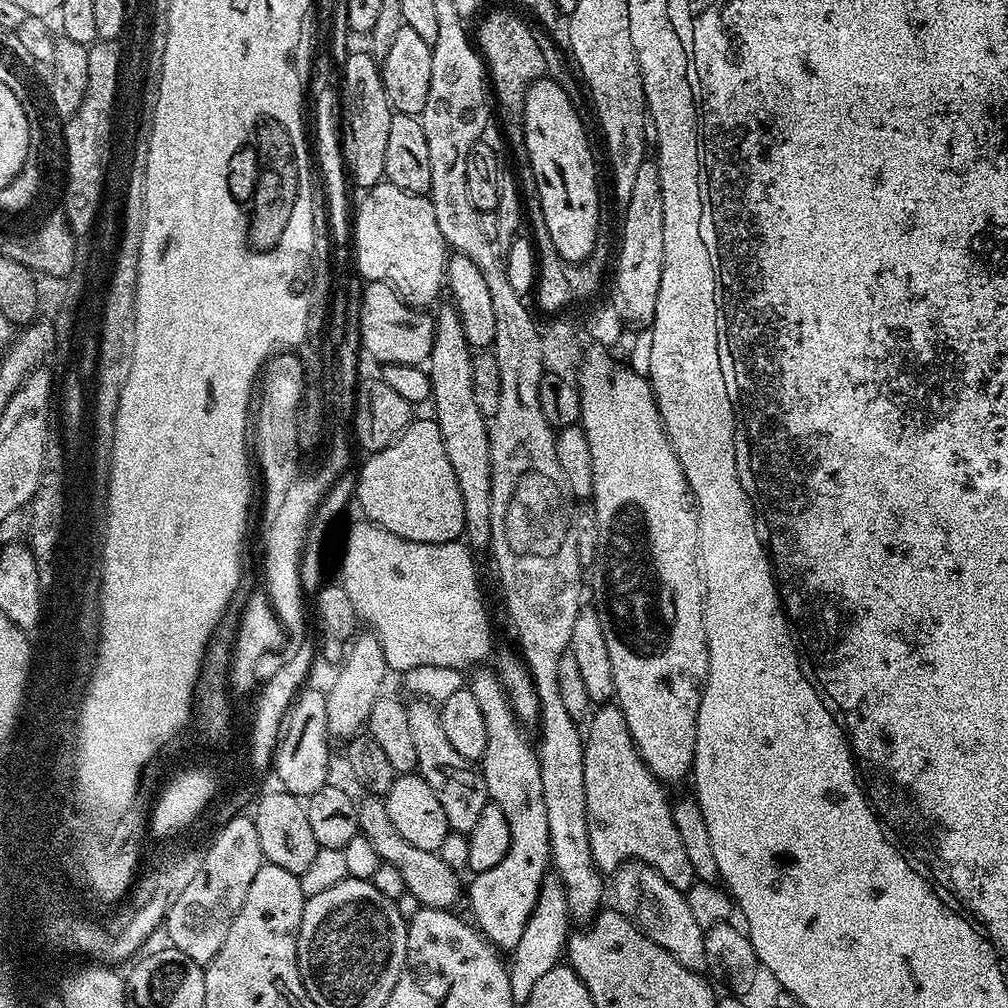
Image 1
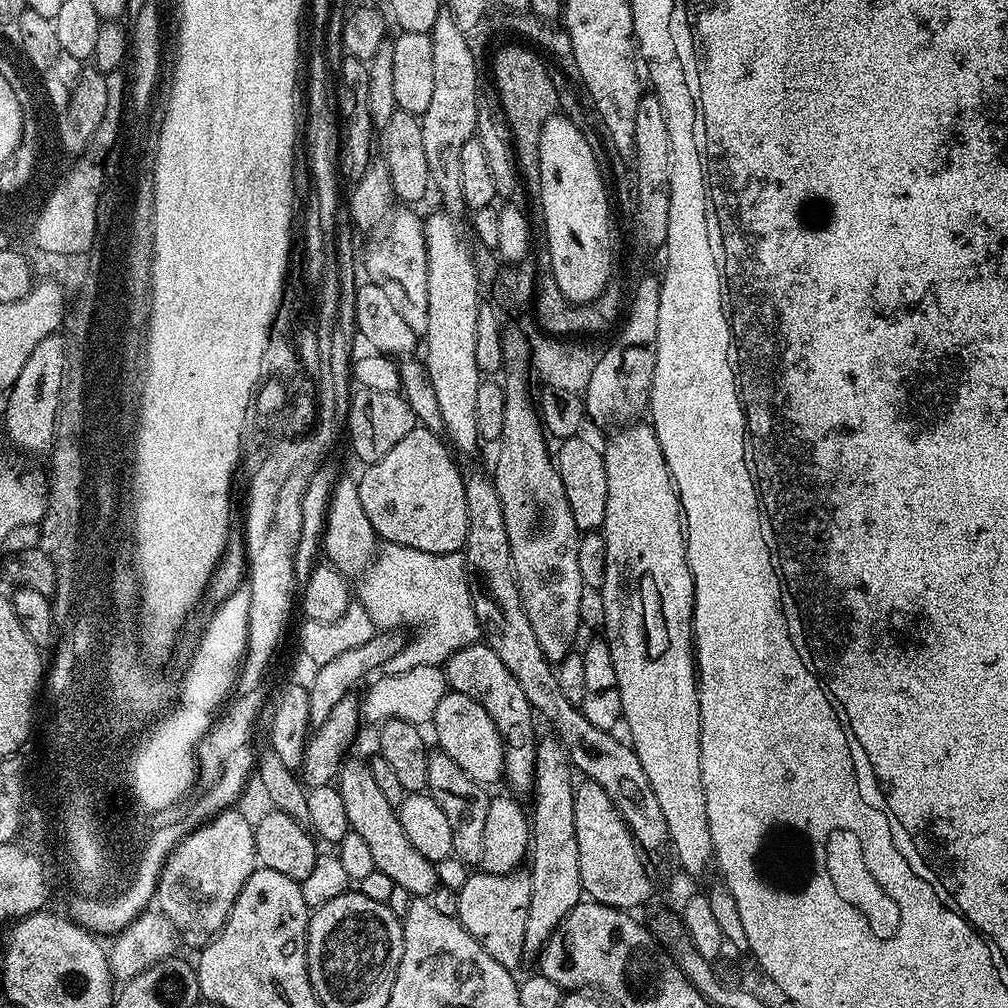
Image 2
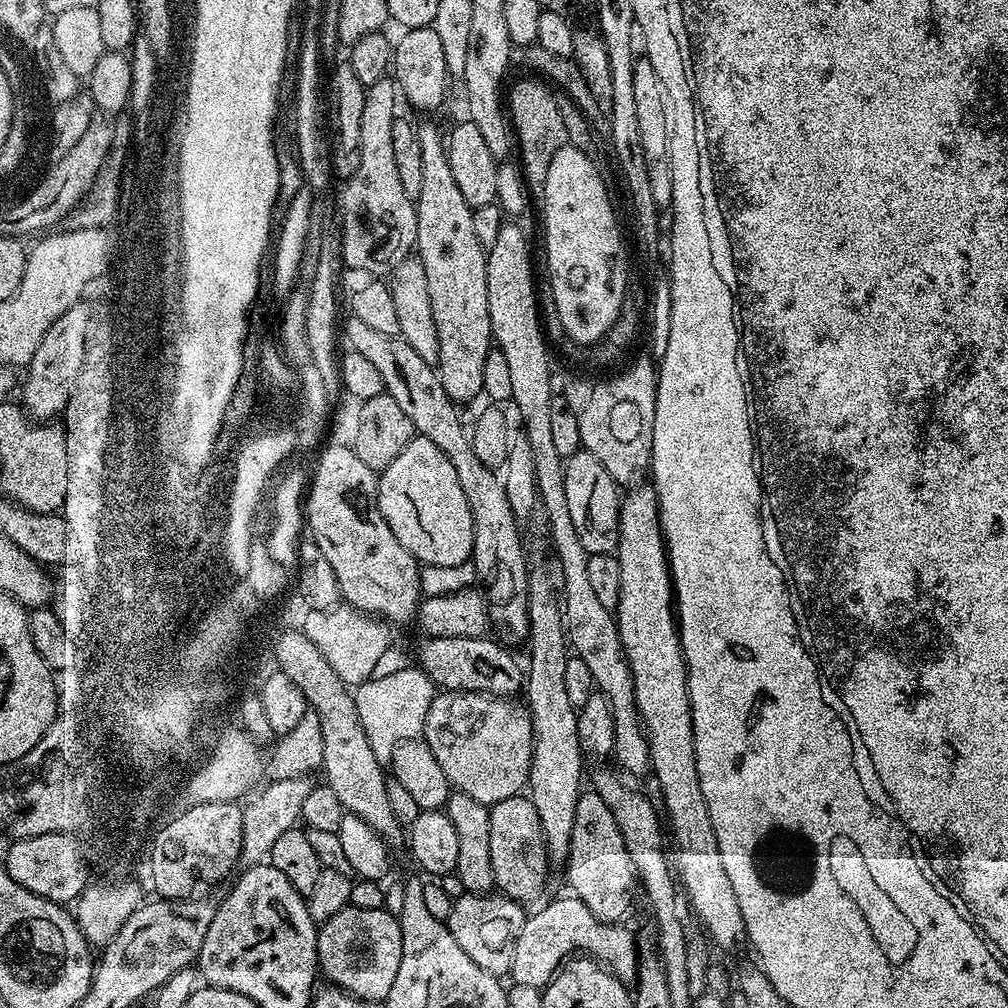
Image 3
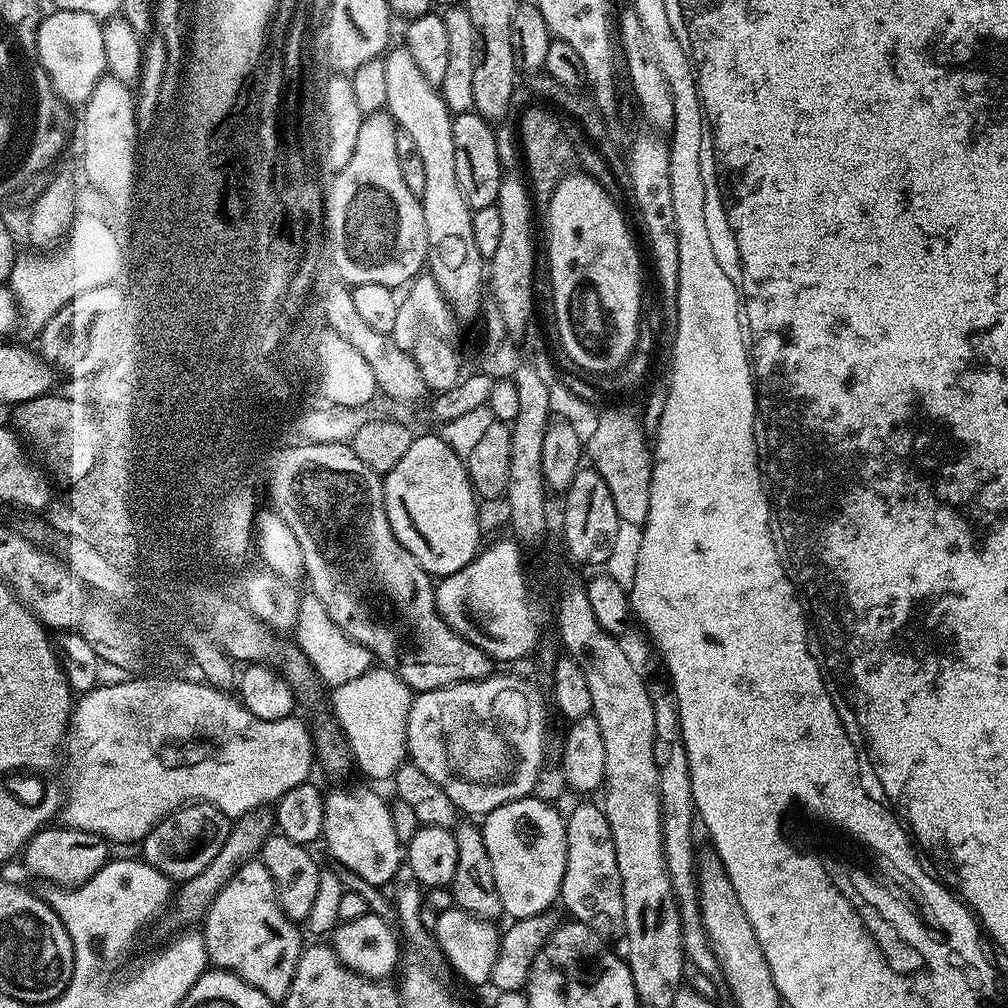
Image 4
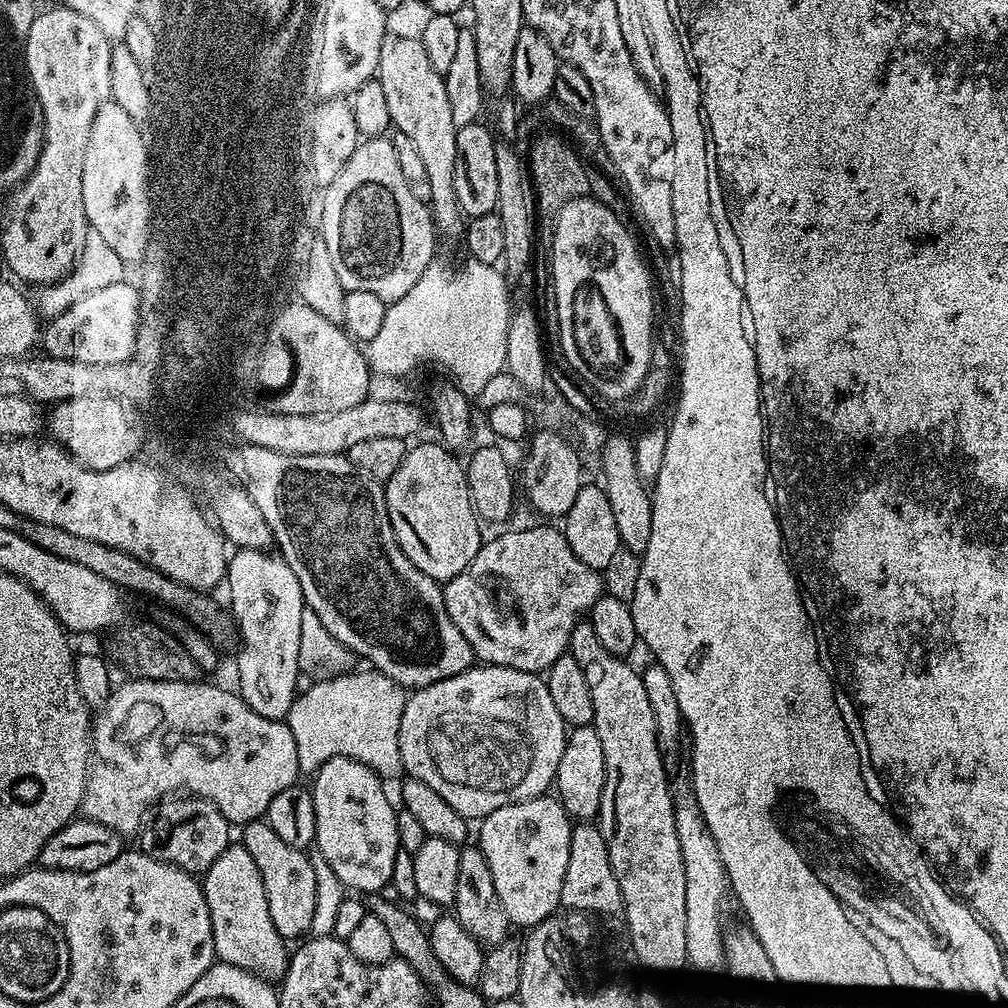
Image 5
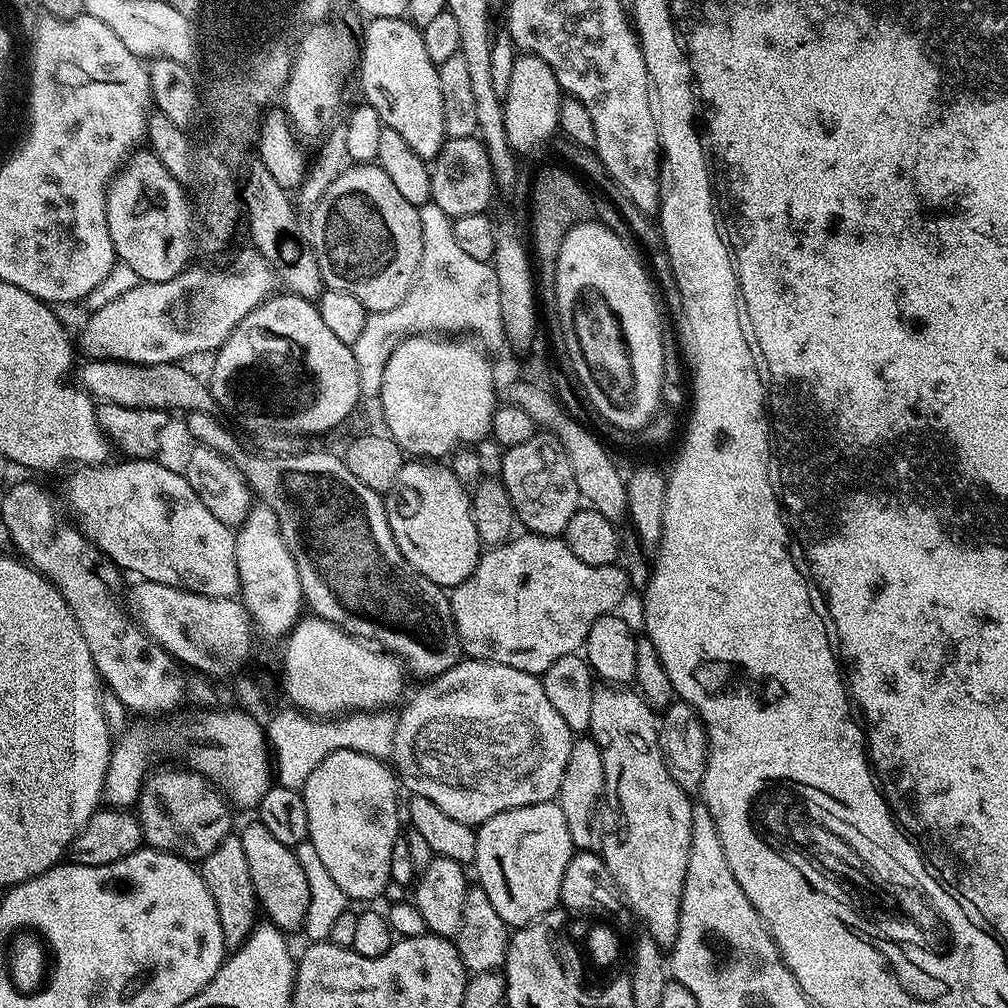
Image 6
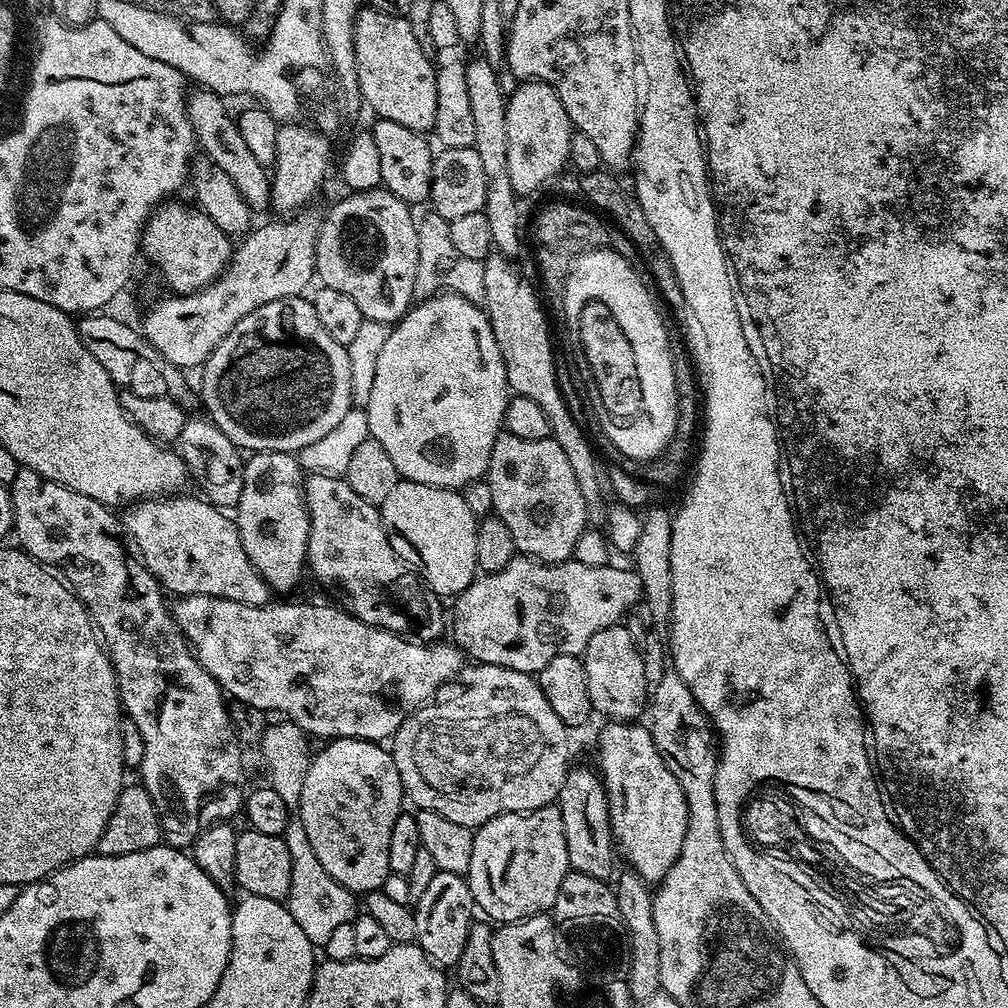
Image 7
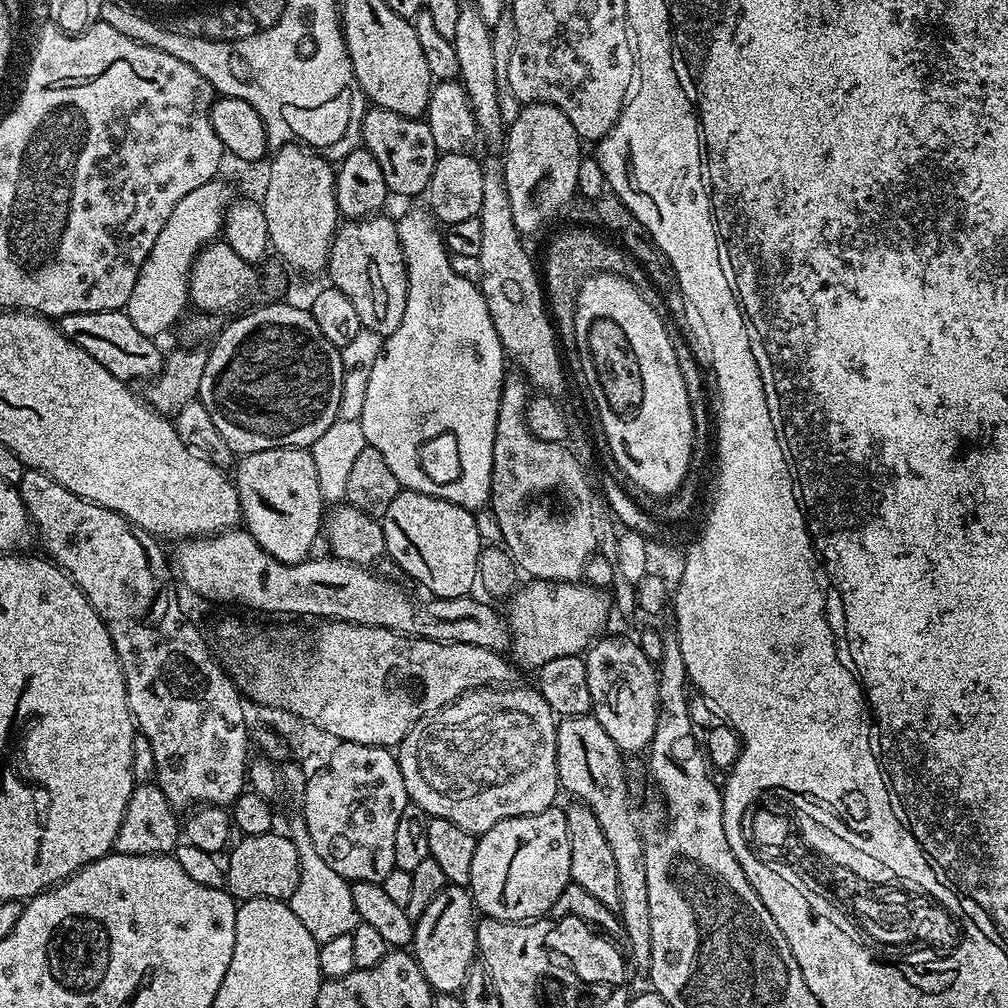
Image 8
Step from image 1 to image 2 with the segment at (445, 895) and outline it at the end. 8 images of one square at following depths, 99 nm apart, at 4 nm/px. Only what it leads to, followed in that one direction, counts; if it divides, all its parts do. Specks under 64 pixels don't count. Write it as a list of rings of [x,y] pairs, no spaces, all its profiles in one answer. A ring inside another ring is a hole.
[[[345,759],[340,765],[334,786],[342,794],[342,807],[346,810],[349,829],[356,832],[370,849],[373,869],[386,874],[393,885],[408,890],[412,898],[431,897],[431,892],[438,888],[435,863],[410,846],[410,838],[406,838],[402,830],[397,809],[386,802],[382,789],[374,783],[371,767],[365,761],[363,764],[360,760]]]

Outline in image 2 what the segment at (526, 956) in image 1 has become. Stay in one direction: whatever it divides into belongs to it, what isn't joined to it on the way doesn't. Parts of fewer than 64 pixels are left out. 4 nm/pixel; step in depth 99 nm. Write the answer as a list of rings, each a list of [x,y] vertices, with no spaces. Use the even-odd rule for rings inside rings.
[[[555,735],[537,739],[536,769],[532,779],[530,797],[530,910],[526,914],[524,950],[539,953],[557,925],[566,914],[580,903],[580,867],[578,866],[578,838],[574,830],[574,769],[563,744]]]

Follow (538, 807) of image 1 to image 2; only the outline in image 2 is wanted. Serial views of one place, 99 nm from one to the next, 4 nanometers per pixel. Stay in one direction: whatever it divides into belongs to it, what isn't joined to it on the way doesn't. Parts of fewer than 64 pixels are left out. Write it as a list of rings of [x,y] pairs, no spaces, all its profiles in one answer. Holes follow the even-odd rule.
[[[483,642],[467,644],[466,647],[458,649],[444,661],[442,667],[451,691],[466,694],[466,698],[474,698],[474,702],[478,702],[478,706],[482,706],[482,710],[490,714],[504,743],[503,779],[508,779],[509,786],[517,788],[512,789],[517,793],[527,793],[532,787],[536,769],[538,733],[535,732],[536,724],[532,721],[534,710],[526,694],[522,694],[522,686],[518,686],[514,674],[506,670],[502,658],[498,658],[498,654],[494,654],[494,650],[490,650],[490,646]],[[515,870],[504,874],[490,874],[489,872],[473,871],[468,880],[455,893],[456,909],[454,915],[460,921],[460,925],[498,962],[503,968],[516,970],[520,964],[520,958],[525,957],[524,939],[526,938],[526,914],[530,910],[530,878],[527,871]]]

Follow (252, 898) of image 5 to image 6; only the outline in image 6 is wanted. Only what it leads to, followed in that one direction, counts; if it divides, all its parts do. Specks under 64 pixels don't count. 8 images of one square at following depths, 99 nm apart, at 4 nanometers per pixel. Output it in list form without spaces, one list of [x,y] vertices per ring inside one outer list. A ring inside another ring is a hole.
[[[229,834],[219,846],[199,865],[200,877],[206,882],[214,902],[218,906],[218,922],[222,922],[222,938],[229,949],[235,950],[244,943],[248,933],[258,923],[258,905],[254,894],[254,882],[250,882],[250,866],[246,866],[246,854],[242,850],[239,835]]]

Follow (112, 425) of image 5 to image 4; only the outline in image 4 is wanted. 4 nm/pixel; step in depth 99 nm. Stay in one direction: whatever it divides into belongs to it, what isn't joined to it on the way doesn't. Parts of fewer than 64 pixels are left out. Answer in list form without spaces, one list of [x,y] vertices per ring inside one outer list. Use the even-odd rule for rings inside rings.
[[[45,394],[15,405],[11,412],[11,423],[21,441],[31,451],[33,448],[40,452],[41,458],[48,463],[50,471],[56,472],[58,479],[65,480],[68,486],[81,485],[89,479],[100,447],[94,439],[93,428],[88,428],[88,416],[84,416],[76,404],[65,403],[60,394]]]

